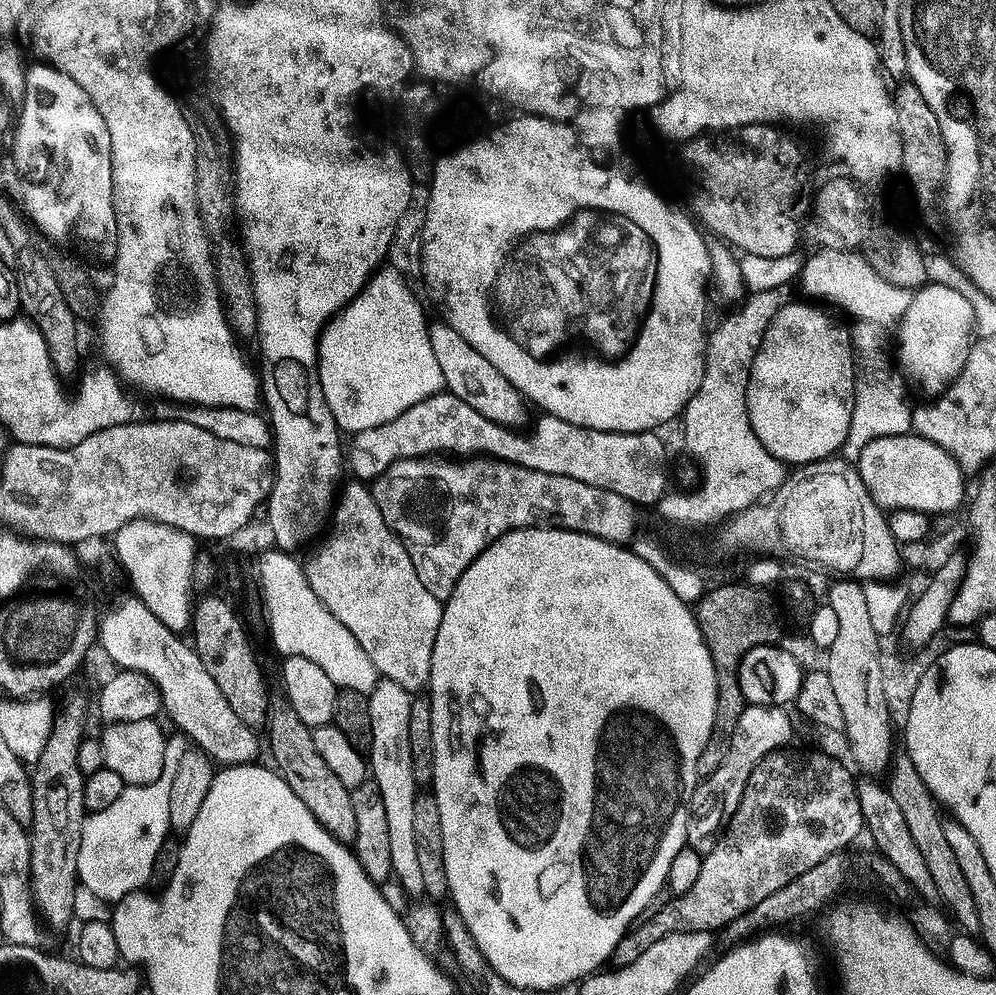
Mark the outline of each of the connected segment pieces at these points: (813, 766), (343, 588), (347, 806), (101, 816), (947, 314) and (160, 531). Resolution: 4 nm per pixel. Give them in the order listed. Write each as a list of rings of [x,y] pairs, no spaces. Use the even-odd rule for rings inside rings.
[[[773,752],[750,774],[750,782],[744,791],[738,814],[728,824],[723,836],[716,841],[714,850],[703,857],[704,866],[694,888],[684,895],[677,895],[664,910],[659,911],[641,928],[633,927],[616,947],[615,961],[624,964],[638,959],[650,946],[670,938],[674,934],[691,932],[719,933],[729,928],[738,918],[750,914],[754,906],[762,906],[766,898],[778,894],[794,878],[802,878],[814,866],[826,862],[826,858],[839,856],[865,831],[864,815],[860,805],[858,780],[840,760],[824,752]]]
[[[348,482],[343,485],[342,495],[335,505],[330,531],[326,536],[328,541],[309,558],[308,564],[306,563],[308,581],[314,590],[314,594],[318,594],[318,598],[326,606],[326,610],[330,610],[330,614],[334,614],[334,618],[338,618],[338,622],[342,622],[342,626],[346,626],[346,630],[350,630],[350,634],[354,634],[354,638],[358,638],[358,646],[362,646],[362,650],[366,650],[370,662],[374,662],[377,673],[383,679],[394,682],[398,686],[402,686],[402,690],[413,694],[427,693],[432,683],[434,646],[438,642],[438,630],[442,626],[444,604],[438,598],[434,598],[434,594],[430,594],[430,590],[426,590],[426,586],[422,586],[422,578],[418,578],[418,570],[414,570],[414,562],[410,558],[406,546],[394,534],[394,530],[390,530],[390,526],[386,526],[386,518],[382,518],[382,510],[378,510],[378,502],[372,496],[371,487],[364,482],[351,483]]]
[[[289,706],[282,708],[273,707],[268,718],[266,729],[266,744],[272,747],[272,756],[276,759],[275,767],[279,775],[284,777],[284,781],[306,802],[306,810],[314,814],[329,834],[341,844],[349,846],[355,845],[358,834],[358,821],[354,815],[354,802],[352,801],[353,789],[342,786],[342,782],[326,766],[326,761],[318,755],[317,748],[314,747],[313,729],[307,728],[294,714],[294,710]]]
[[[173,735],[166,746],[166,766],[162,778],[150,786],[125,787],[122,798],[110,810],[91,813],[84,821],[82,850],[78,850],[78,880],[86,890],[115,906],[127,896],[145,891],[152,880],[156,859],[172,832],[171,787],[180,764],[189,755],[190,744],[183,735]],[[188,752],[188,753],[187,753]]]
[[[929,283],[911,297],[906,318],[898,325],[899,363],[905,373],[908,371],[920,383],[922,391],[929,392],[932,395],[929,397],[939,398],[963,374],[976,340],[975,330],[970,300],[948,286]]]
[[[134,520],[122,526],[122,530],[114,537],[115,553],[122,565],[123,571],[128,572],[132,579],[135,595],[166,626],[170,631],[184,634],[194,624],[194,593],[193,576],[198,559],[198,541],[196,537],[180,532],[165,524],[150,520]]]

